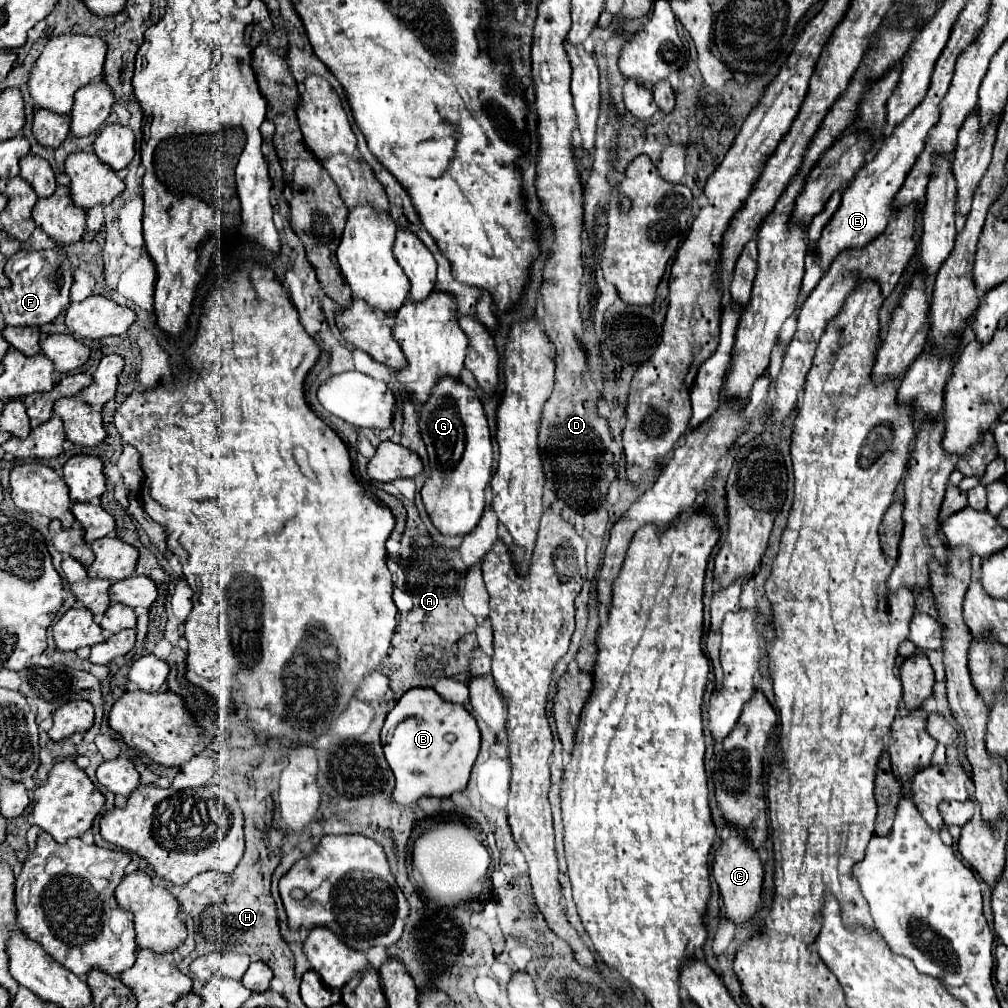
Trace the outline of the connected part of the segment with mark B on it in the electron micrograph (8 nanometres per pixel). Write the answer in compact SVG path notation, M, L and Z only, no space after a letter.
M414 687L406 691L396 707L388 713L382 729L382 745L396 777L394 799L402 805L414 805L424 795L450 797L454 791L462 791L466 787L480 749L480 729L476 727L476 719L466 711L464 705L442 699L430 687Z

